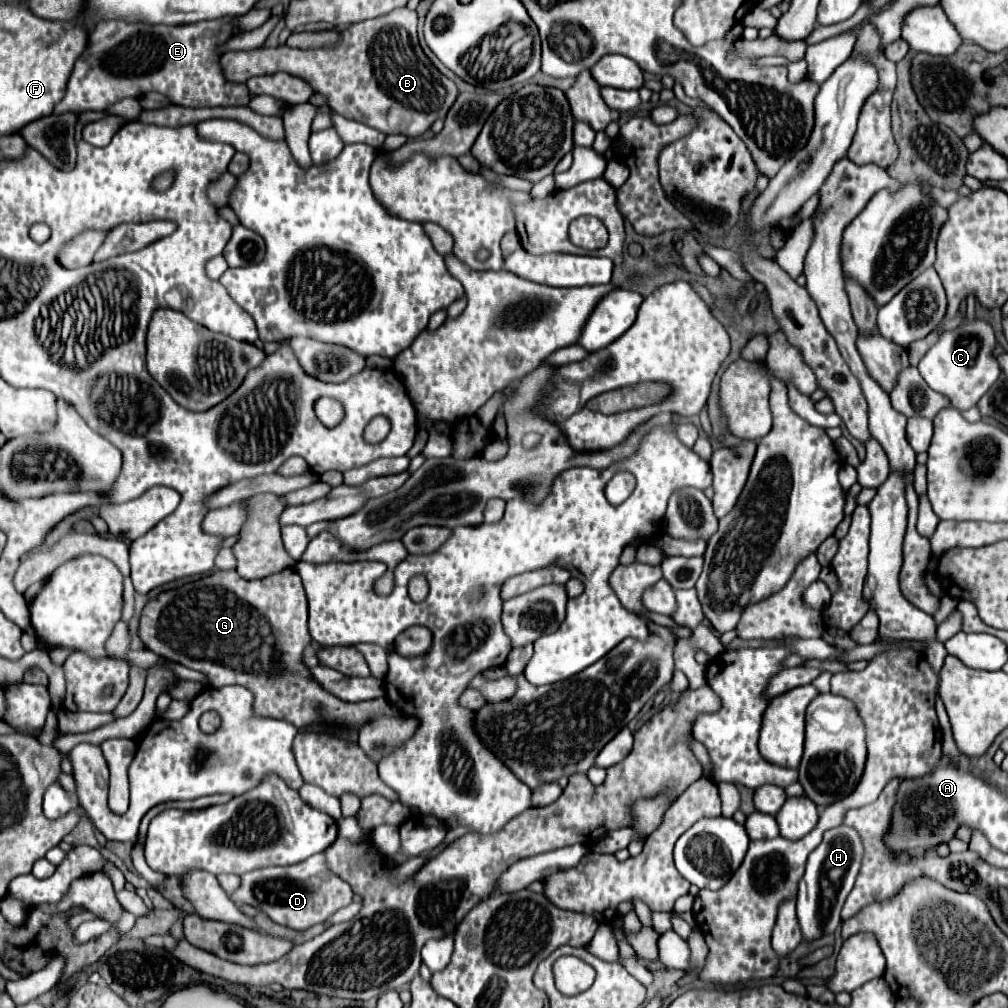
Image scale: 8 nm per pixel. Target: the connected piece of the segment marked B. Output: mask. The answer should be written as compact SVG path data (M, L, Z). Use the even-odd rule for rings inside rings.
M399 7L391 11L385 17L367 19L361 23L349 25L345 31L341 31L341 41L335 47L319 47L319 49L291 49L287 45L275 47L275 49L253 49L253 51L229 51L223 55L223 71L227 79L235 83L245 83L249 77L263 75L263 73L289 73L293 77L299 77L311 85L311 89L327 99L327 105L353 121L361 121L365 125L371 125L373 129L391 135L401 133L405 137L421 137L435 119L443 119L457 99L457 87L451 79L441 75L435 65L427 59L423 49L419 47L417 39L417 11L411 11L407 7ZM393 105L399 109L397 117L389 117Z

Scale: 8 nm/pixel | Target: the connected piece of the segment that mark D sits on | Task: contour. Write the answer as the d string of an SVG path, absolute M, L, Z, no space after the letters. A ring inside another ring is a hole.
M317 853L303 863L265 867L241 875L241 889L231 899L265 911L279 925L291 929L309 929L317 923L325 923L341 907L347 907L353 901L353 889L329 869L325 853Z

